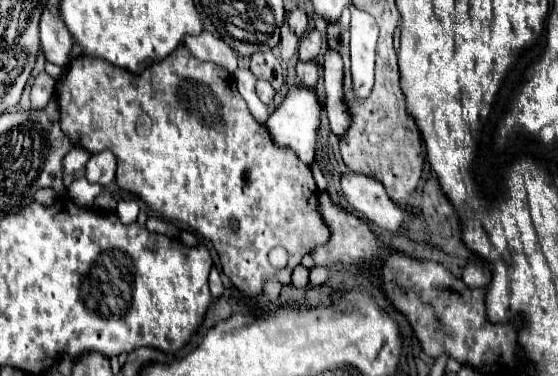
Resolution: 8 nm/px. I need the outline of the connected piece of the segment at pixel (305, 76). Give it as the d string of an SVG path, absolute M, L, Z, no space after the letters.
M297 62L297 78L305 88L313 88L317 84L317 64L315 62Z

